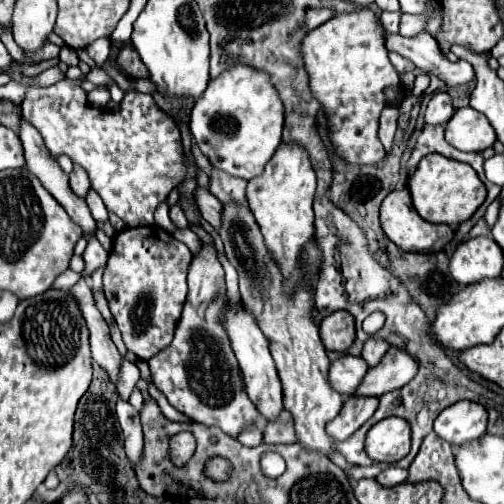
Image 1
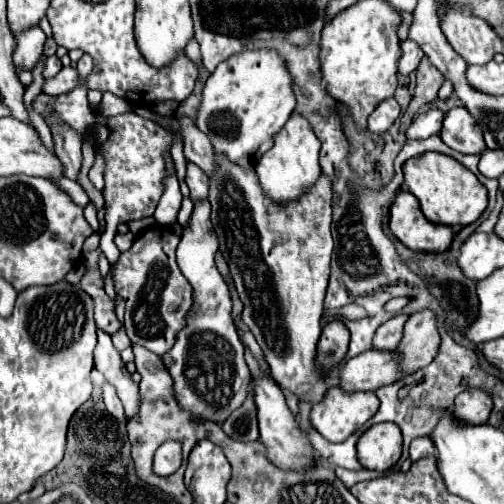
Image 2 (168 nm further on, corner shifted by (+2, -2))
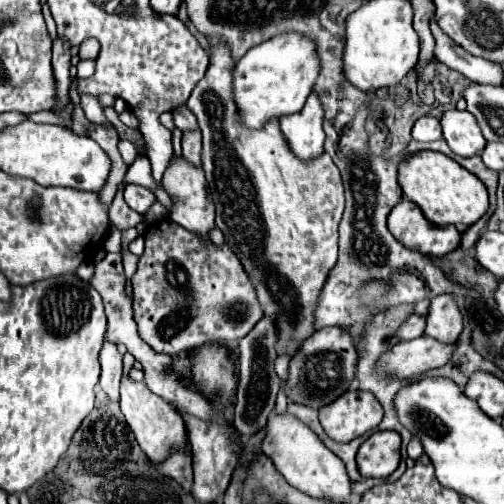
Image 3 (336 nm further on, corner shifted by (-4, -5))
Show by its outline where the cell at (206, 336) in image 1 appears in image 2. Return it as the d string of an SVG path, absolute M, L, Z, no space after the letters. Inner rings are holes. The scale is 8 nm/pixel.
M196 203L190 225L184 227L178 245L178 267L192 285L194 303L188 311L184 331L176 335L174 347L162 355L162 361L172 375L172 387L178 405L202 421L222 425L232 415L232 411L242 407L246 401L252 375L244 361L244 345L232 321L230 289L214 261L216 251L218 239L210 223L210 203Z

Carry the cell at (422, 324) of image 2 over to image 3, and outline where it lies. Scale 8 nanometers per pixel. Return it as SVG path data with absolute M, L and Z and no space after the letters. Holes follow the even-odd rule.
M440 294L428 310L426 334L440 342L454 342L462 332L462 312L452 294Z

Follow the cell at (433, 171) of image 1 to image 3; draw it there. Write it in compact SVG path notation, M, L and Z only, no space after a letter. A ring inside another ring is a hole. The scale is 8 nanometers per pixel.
M416 152L408 158L404 158L398 164L398 184L404 192L404 196L418 204L424 216L438 224L464 224L470 226L478 218L482 218L488 210L488 192L486 186L466 168L462 168L452 158L440 154L440 152Z

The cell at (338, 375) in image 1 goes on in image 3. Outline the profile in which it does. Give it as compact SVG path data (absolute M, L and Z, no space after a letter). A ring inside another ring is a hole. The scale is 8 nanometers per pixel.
M420 336L416 340L398 342L394 350L384 352L378 360L378 374L394 376L400 380L412 380L426 370L444 366L454 354L456 344L444 344L432 336Z

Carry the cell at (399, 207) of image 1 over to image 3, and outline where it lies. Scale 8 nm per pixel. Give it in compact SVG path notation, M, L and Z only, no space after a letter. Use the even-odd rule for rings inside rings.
M402 200L388 216L388 230L406 248L424 256L442 258L460 246L456 226L434 226L410 200Z

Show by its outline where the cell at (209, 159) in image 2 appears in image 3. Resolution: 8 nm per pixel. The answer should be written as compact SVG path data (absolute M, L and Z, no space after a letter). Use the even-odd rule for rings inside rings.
M178 106L172 110L172 118L174 118L174 124L176 128L180 128L182 132L186 130L196 130L198 128L198 122L194 118L194 114L188 110L188 106Z

